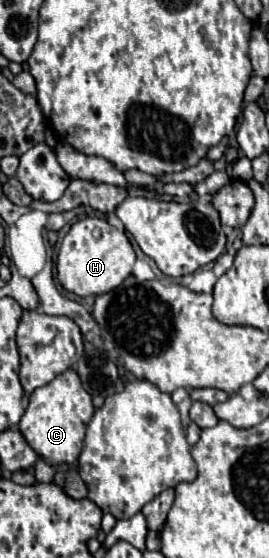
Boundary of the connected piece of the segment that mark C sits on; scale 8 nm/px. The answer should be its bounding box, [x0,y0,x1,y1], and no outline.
[19,369,95,465]

